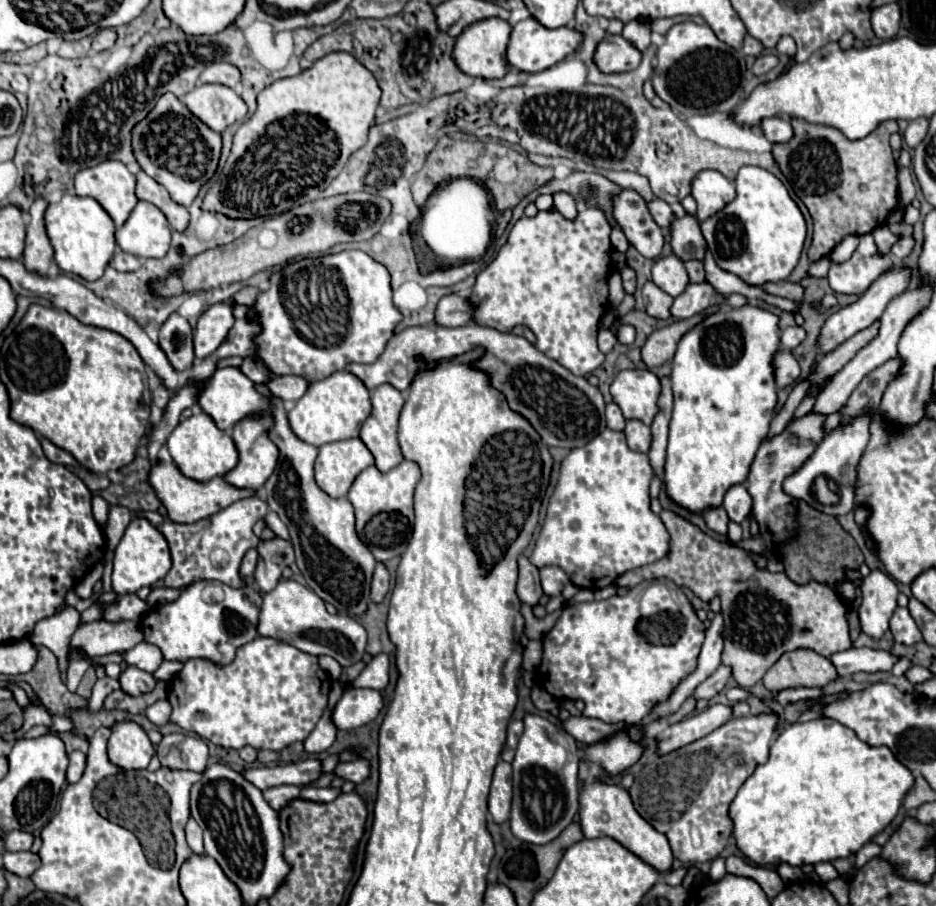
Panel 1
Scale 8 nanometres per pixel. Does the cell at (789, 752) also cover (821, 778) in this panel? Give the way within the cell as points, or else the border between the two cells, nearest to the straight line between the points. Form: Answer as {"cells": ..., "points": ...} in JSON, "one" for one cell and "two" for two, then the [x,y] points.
{"cells":"one","points":[[819,766]]}

